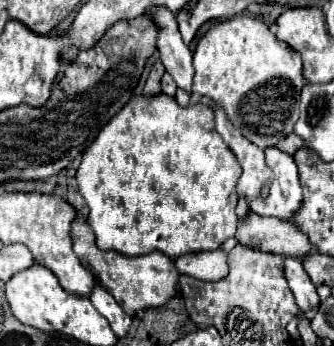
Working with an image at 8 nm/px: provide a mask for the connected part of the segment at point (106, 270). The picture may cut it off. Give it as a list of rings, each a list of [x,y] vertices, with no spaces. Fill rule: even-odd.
[[[83,218],[73,222],[73,250],[79,256],[81,264],[95,276],[95,280],[117,300],[117,304],[133,316],[145,308],[161,308],[167,300],[171,300],[179,288],[179,272],[169,256],[163,252],[151,252],[145,256],[121,256],[117,252],[103,252],[95,244],[95,234]]]

